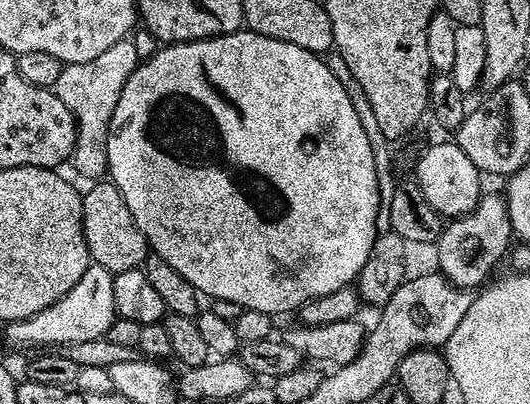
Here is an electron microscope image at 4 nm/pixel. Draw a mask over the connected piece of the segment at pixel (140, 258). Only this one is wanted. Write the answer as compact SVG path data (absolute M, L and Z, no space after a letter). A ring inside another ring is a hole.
M109 179L99 180L91 185L94 186L82 193L82 226L91 262L113 274L143 268L148 256L148 246L140 227L136 227L136 219L132 219L132 211L128 211L128 203L124 203L124 195L120 195L114 182Z

